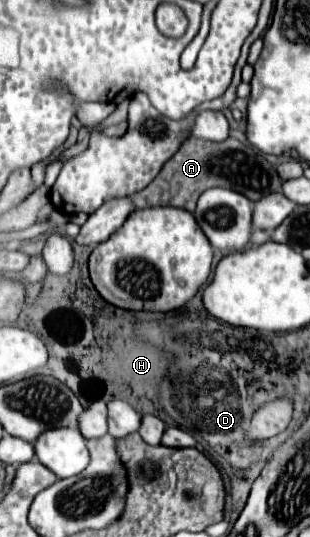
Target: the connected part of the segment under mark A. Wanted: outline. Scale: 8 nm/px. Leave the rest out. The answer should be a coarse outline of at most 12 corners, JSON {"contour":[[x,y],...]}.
{"contour":[[233,137],[187,139],[137,207],[195,211],[209,187],[251,201],[281,191],[261,155]]}

